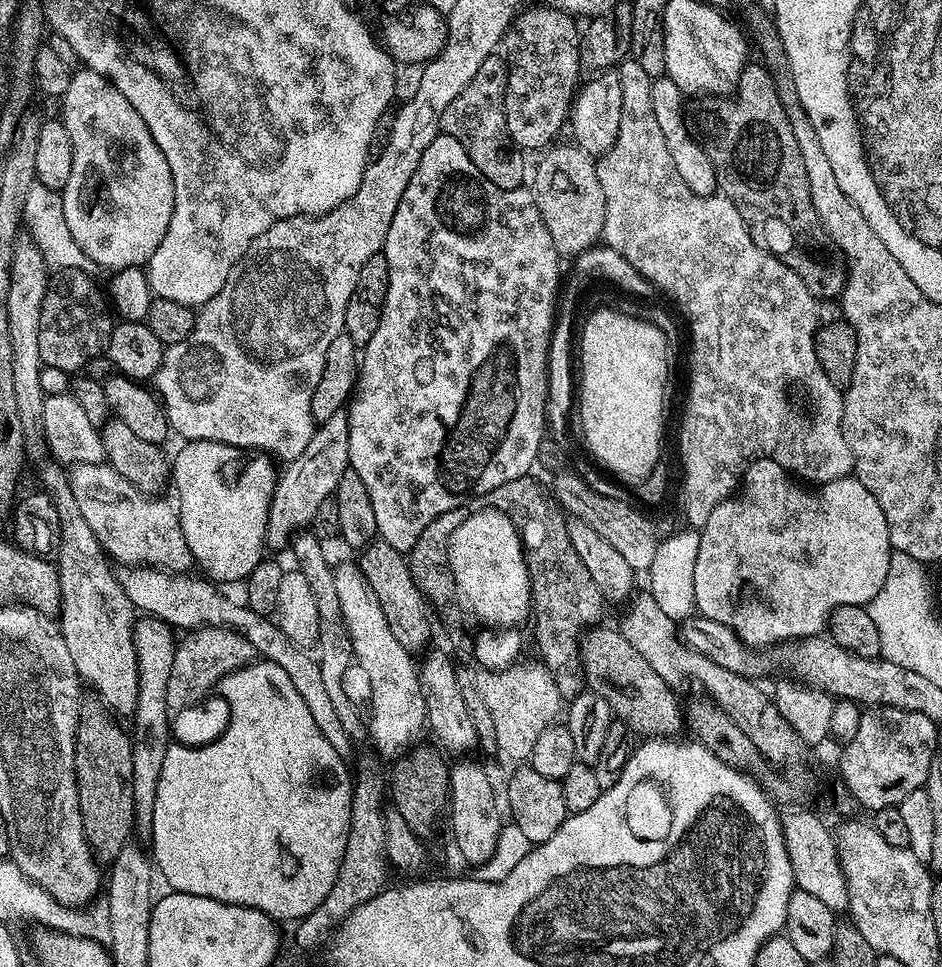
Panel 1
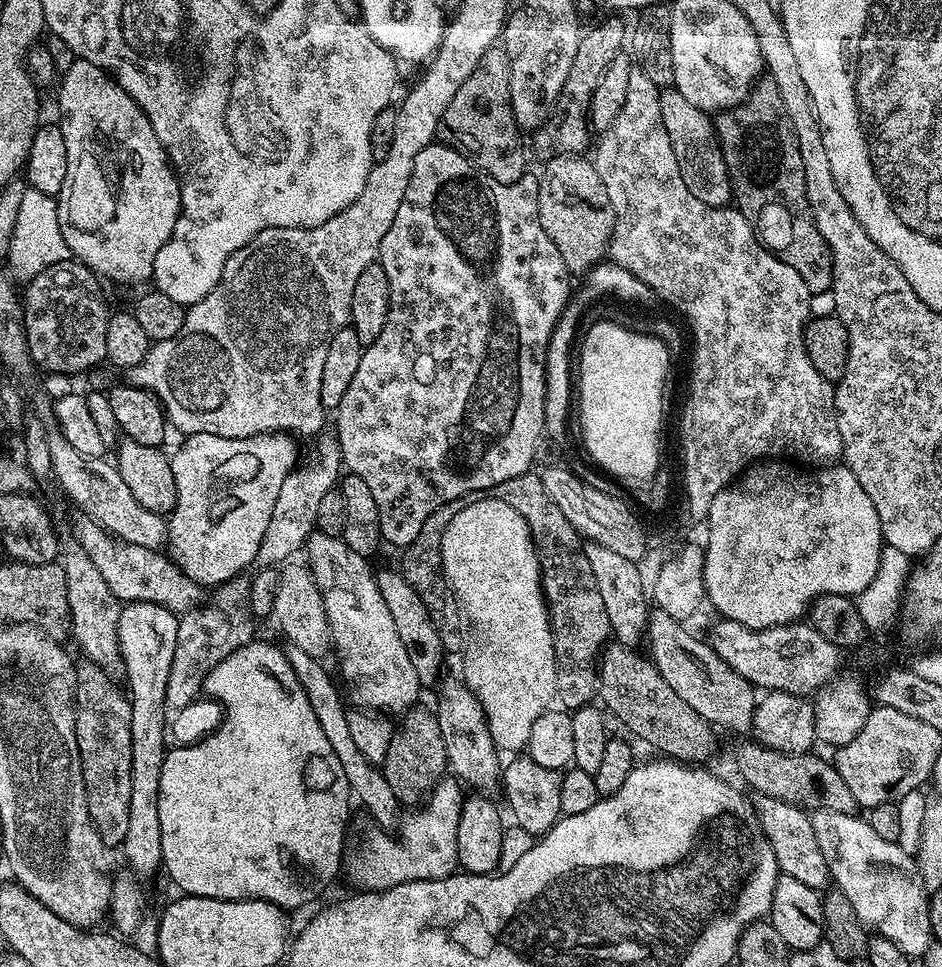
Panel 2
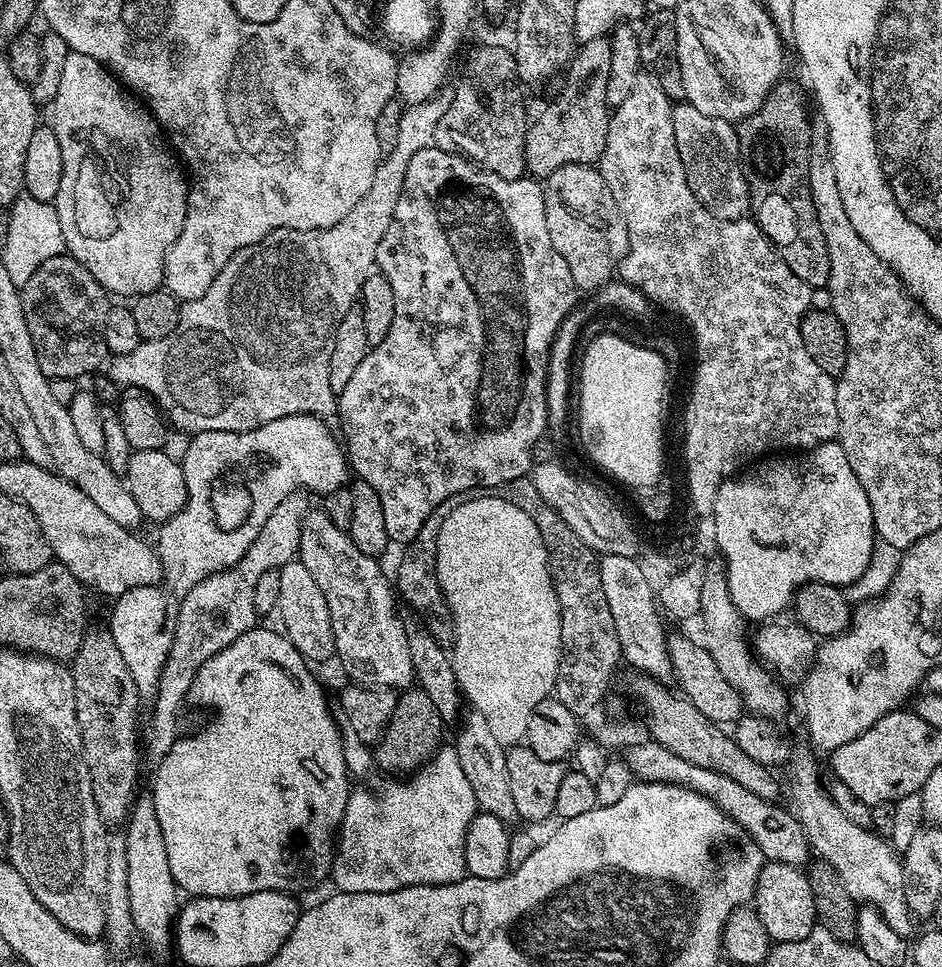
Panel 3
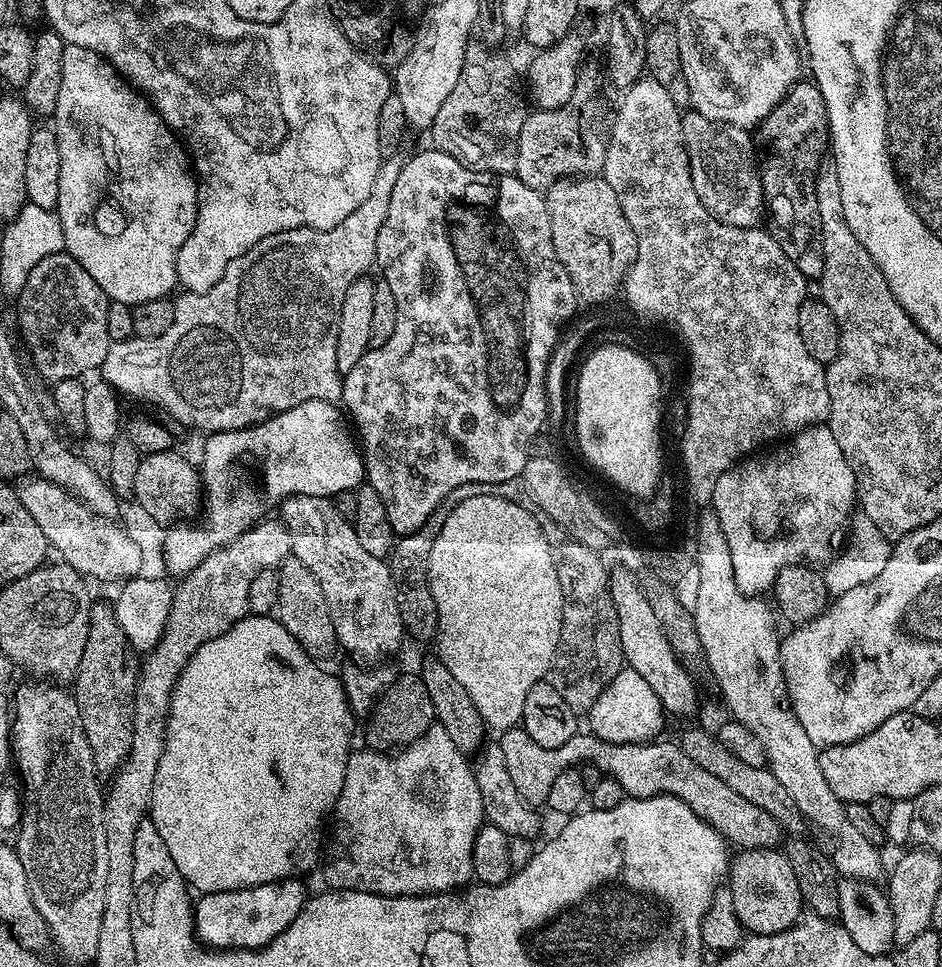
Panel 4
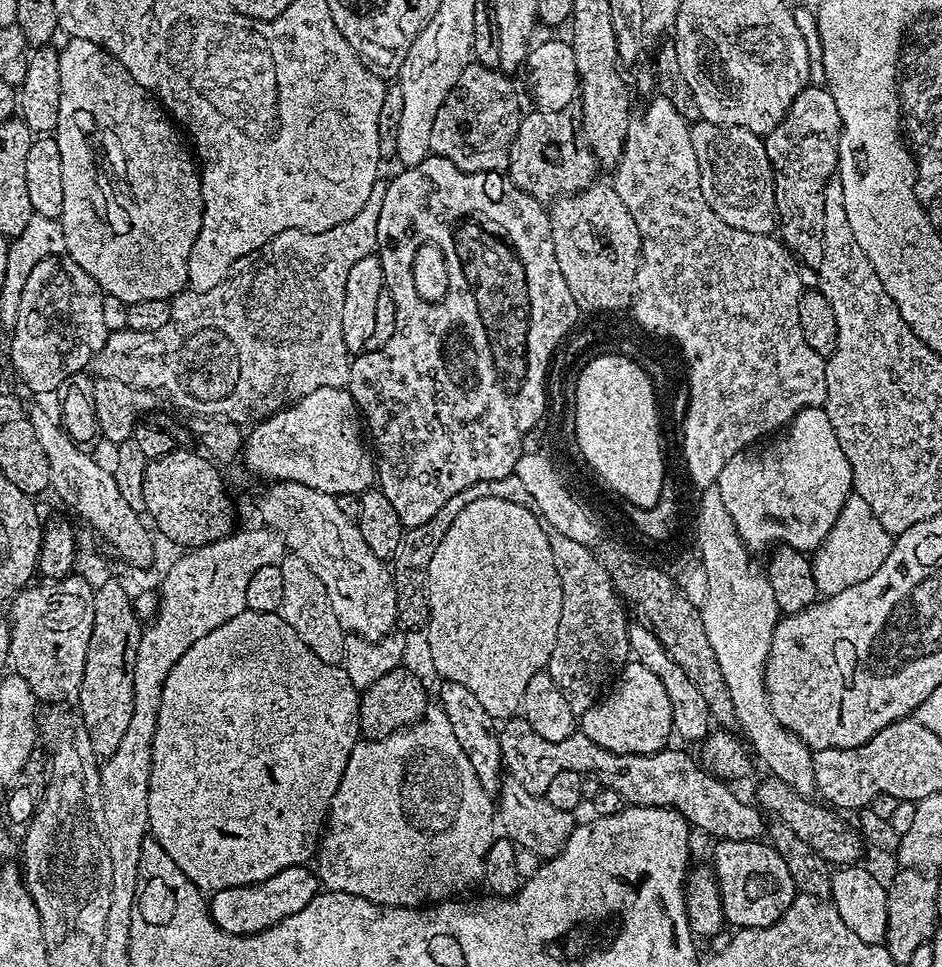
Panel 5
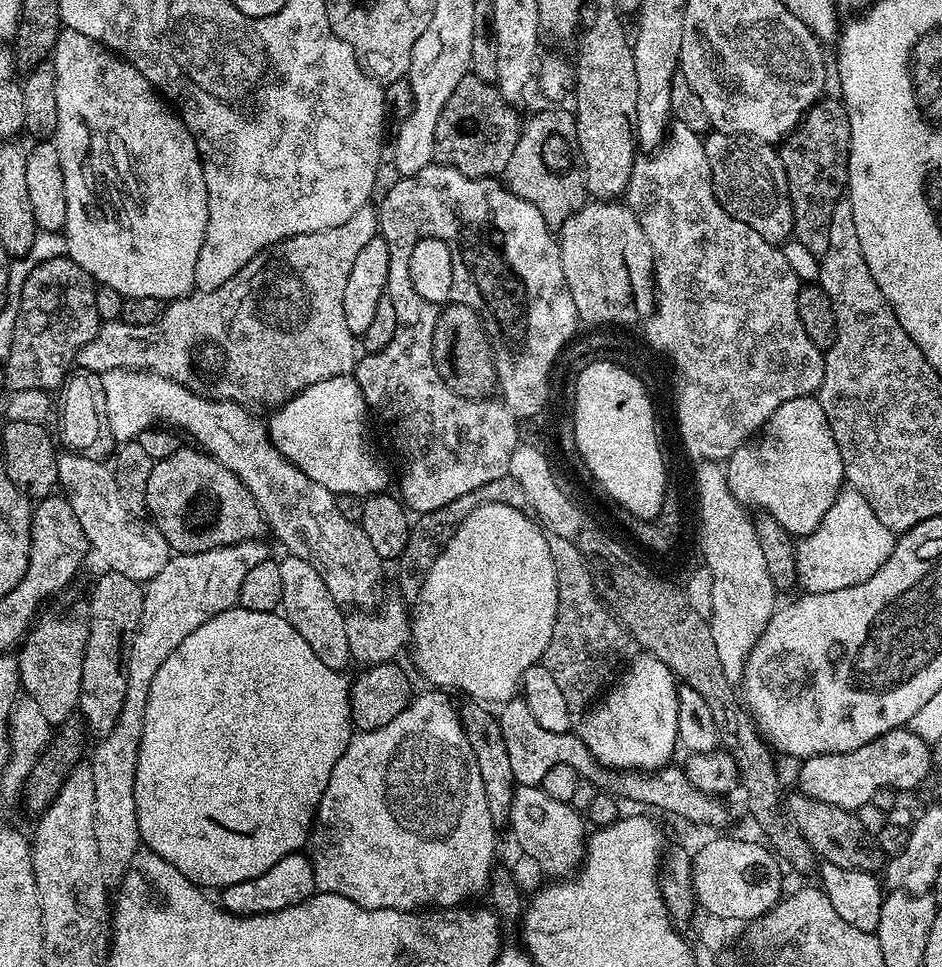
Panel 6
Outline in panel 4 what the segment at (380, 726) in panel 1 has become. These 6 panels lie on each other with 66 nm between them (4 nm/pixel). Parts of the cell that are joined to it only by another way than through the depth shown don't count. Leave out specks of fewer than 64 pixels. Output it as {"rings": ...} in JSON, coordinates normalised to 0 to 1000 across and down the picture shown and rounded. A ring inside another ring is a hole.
{"rings":[[[308,513],[295,525],[296,537],[308,548],[310,556],[310,574],[315,575],[338,598],[342,606],[342,614],[346,614],[346,623],[350,627],[350,639],[355,643],[357,660],[362,671],[375,674],[383,678],[383,684],[399,685],[402,678],[412,678],[425,670],[425,665],[431,662],[427,635],[423,631],[423,618],[420,617],[420,603],[416,597],[416,588],[409,580],[397,577],[380,560],[380,552],[375,539],[363,536],[359,532],[356,520],[347,513]]]}

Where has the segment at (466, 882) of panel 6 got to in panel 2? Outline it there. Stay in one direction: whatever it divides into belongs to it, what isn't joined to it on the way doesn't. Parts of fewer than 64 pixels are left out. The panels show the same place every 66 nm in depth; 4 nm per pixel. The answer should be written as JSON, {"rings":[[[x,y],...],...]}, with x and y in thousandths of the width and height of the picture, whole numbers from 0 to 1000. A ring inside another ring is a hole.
{"rings":[[[468,805],[463,814],[454,821],[452,830],[441,837],[442,844],[430,843],[423,856],[425,870],[411,859],[396,858],[383,867],[382,873],[370,876],[363,890],[363,902],[375,914],[375,919],[387,922],[408,922],[412,918],[423,916],[436,910],[464,910],[481,905],[486,898],[486,846],[490,842],[490,834],[495,819],[489,808],[483,805]]]}

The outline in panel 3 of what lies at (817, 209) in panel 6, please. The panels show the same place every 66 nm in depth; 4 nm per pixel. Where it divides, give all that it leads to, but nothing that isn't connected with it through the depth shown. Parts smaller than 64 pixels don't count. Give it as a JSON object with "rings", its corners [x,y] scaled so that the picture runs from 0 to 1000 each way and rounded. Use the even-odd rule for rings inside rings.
{"rings":[[[829,85],[820,92],[820,96],[809,105],[800,118],[793,120],[785,129],[786,152],[792,155],[792,161],[798,164],[800,182],[800,226],[817,251],[824,253],[826,263],[863,300],[875,300],[881,287],[881,259],[877,259],[877,246],[873,246],[873,234],[864,217],[858,187],[858,152],[862,149],[863,129],[858,128],[858,112],[849,100],[847,92],[835,85]]]}

